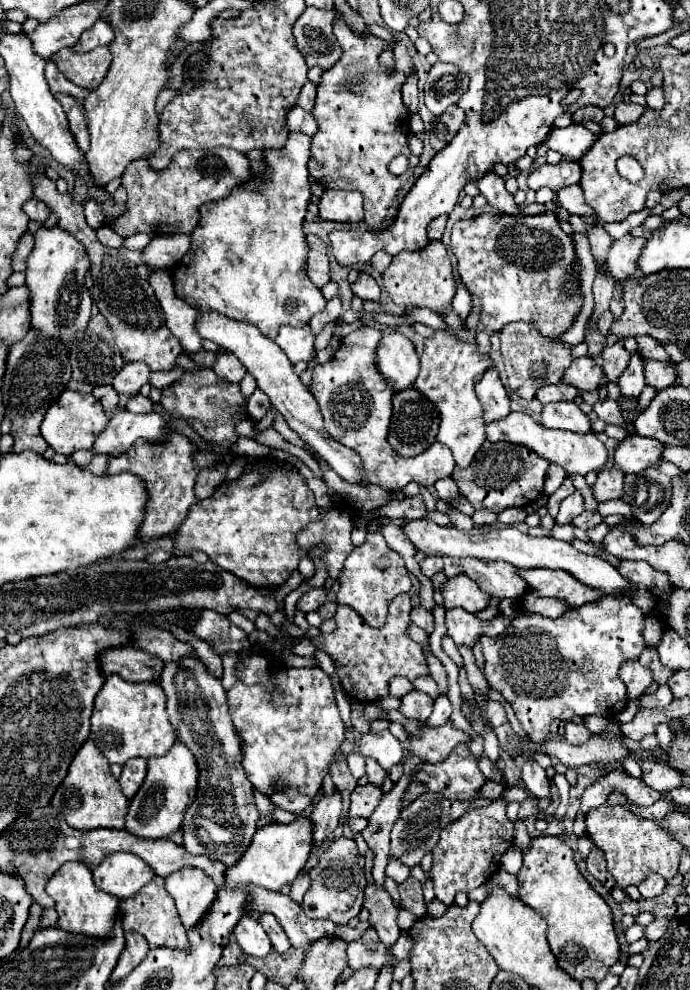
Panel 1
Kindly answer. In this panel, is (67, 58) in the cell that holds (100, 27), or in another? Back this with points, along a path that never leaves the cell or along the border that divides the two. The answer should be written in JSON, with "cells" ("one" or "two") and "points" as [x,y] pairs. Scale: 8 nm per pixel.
{"cells":"two","points":[[74,47],[74,49],[77,52],[88,52],[94,50],[95,48],[98,48],[99,46],[108,45]]}

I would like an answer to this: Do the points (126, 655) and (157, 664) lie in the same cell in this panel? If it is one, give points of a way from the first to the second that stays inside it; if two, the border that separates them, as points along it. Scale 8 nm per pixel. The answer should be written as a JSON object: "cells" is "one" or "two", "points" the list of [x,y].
{"cells":"one","points":[[146,661]]}

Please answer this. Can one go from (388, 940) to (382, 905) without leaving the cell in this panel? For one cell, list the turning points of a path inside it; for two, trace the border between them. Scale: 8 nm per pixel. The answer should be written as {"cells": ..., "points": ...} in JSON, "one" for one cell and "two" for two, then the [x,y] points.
{"cells":"one","points":[[381,931]]}

